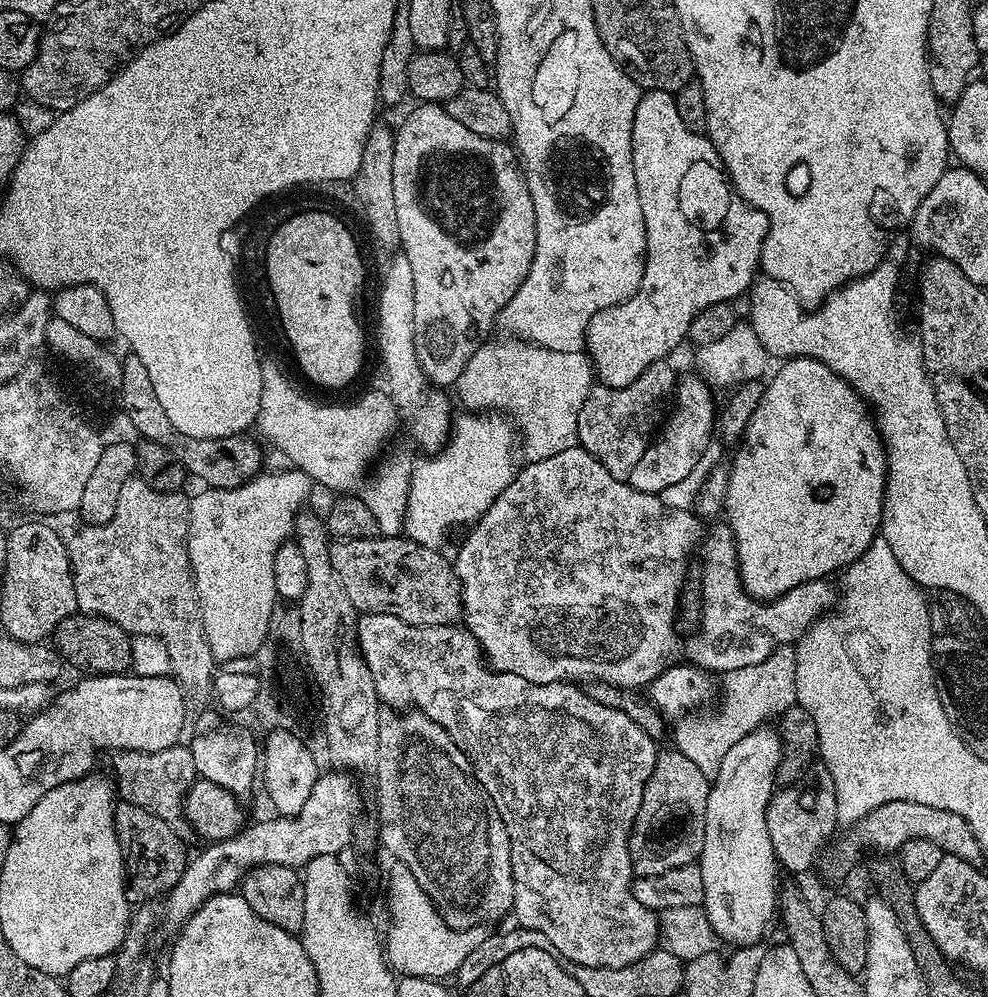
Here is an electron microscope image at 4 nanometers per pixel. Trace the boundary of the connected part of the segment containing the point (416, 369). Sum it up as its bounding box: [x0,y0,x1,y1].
[376,254,454,454]

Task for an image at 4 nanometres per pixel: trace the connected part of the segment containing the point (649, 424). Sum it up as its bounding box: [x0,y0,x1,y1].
[576,360,678,478]

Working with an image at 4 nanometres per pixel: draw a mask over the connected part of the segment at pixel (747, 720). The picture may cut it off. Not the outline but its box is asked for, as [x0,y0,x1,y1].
[675,646,797,778]

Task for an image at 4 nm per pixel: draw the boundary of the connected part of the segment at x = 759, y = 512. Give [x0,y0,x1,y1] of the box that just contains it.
[723,357,888,601]

